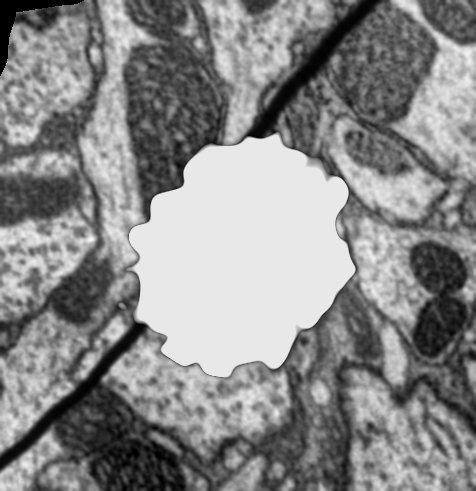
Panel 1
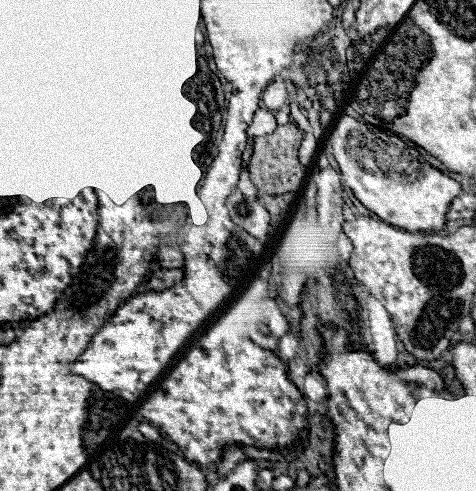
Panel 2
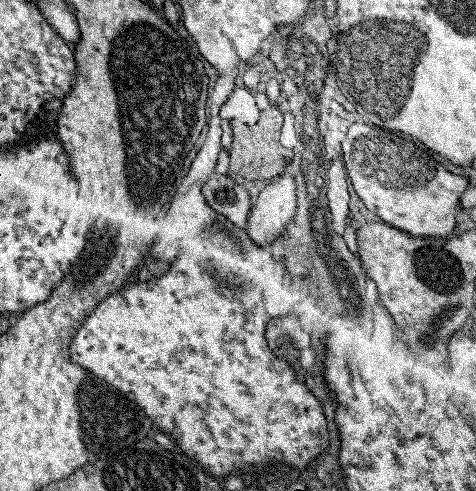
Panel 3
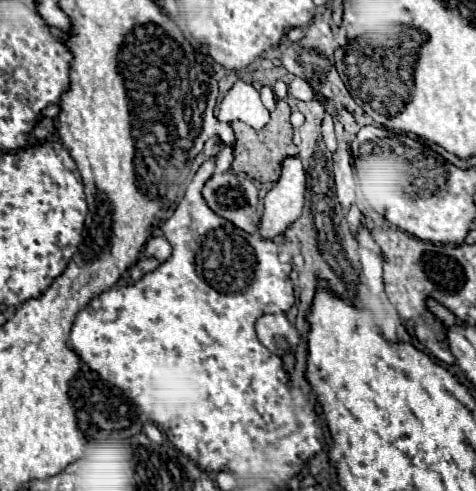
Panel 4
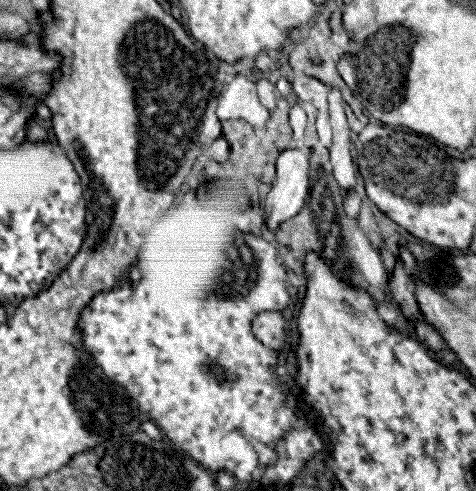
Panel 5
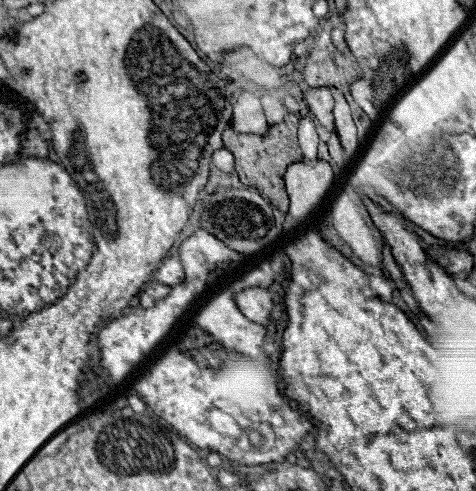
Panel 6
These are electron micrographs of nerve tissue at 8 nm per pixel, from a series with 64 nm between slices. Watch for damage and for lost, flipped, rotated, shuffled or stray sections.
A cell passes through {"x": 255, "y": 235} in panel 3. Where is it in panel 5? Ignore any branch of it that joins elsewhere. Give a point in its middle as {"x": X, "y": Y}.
{"x": 288, "y": 194}

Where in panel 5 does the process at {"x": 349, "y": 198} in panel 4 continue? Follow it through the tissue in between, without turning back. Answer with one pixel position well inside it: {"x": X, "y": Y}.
{"x": 342, "y": 162}

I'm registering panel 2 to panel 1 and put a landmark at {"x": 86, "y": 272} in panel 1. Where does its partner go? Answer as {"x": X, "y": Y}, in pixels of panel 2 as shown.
{"x": 87, "y": 272}

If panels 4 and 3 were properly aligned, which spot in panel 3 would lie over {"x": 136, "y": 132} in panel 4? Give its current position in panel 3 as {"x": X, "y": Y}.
{"x": 130, "y": 129}

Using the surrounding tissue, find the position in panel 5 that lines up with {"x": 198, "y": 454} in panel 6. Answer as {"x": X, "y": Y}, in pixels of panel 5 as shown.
{"x": 210, "y": 476}

